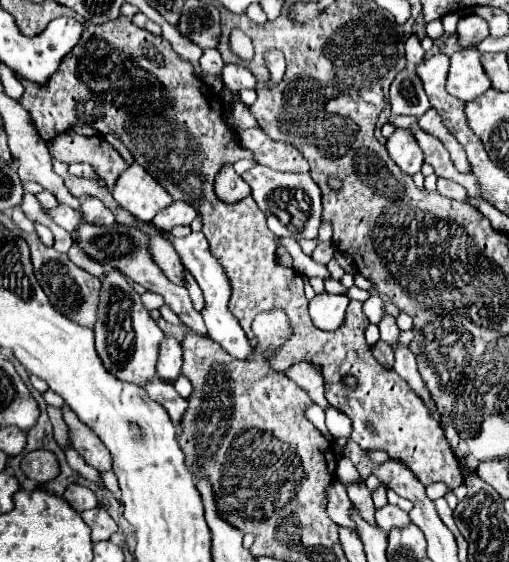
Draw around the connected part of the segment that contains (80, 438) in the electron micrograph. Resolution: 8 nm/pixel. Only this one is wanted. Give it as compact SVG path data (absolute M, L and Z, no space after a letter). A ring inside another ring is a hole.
M64 405L64 421L68 423L68 427L72 429L72 443L74 449L82 455L82 459L92 465L94 469L98 469L100 473L110 471L112 469L112 459L108 449L104 447L104 443L92 433L92 429L88 429L78 417L76 413L72 413L72 409L68 409Z

